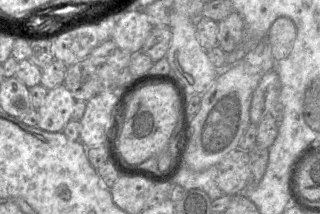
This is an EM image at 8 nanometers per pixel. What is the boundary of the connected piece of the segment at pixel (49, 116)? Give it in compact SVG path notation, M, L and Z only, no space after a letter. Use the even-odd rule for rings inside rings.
M63 84L48 90L45 100L37 109L37 127L47 132L62 132L72 119L76 100Z

